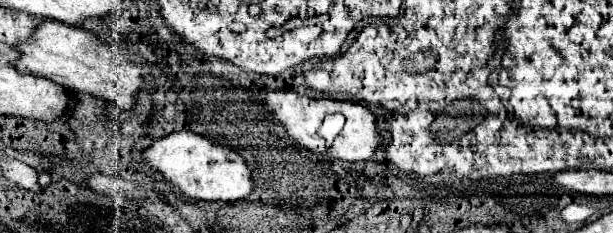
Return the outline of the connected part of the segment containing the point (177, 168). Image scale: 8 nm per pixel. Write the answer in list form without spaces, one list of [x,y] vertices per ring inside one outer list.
[[[178,131],[156,139],[150,147],[142,151],[142,161],[162,173],[164,179],[176,185],[188,199],[238,201],[254,189],[246,161],[232,147],[212,143],[192,131]]]

